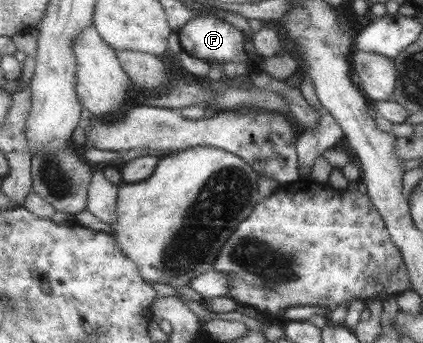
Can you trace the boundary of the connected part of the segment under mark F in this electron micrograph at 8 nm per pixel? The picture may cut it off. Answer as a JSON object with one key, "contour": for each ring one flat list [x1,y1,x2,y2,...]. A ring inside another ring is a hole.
{"contour":[[192,17,183,27,177,29,175,33,177,38,179,38,179,44,181,44,182,51,185,52,189,56,193,56,197,59,211,62,229,62,229,63,245,63,251,73,248,75,252,75,252,73,261,73,258,71,257,66,261,64,262,57,257,56,255,53,255,49,253,49,253,45,250,41,250,37,241,33,241,31,237,31,233,25,229,25,225,20,215,19,215,17]]}

